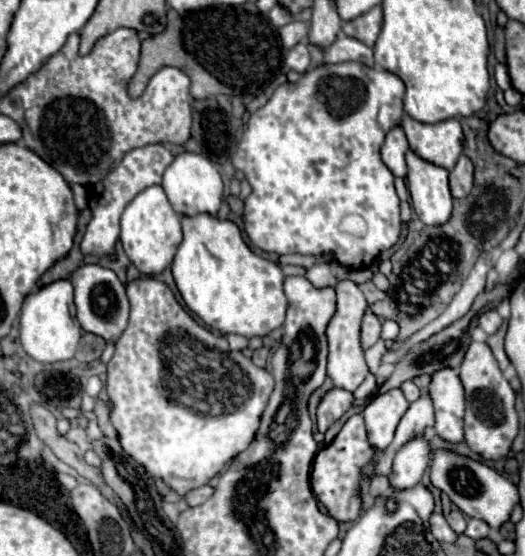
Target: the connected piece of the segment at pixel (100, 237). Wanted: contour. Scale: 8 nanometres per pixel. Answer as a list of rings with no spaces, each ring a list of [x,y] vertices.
[[[150,144],[144,148],[136,148],[96,186],[88,188],[88,206],[92,210],[92,220],[86,226],[86,234],[82,238],[82,252],[94,254],[94,256],[112,256],[114,244],[120,236],[120,218],[124,208],[134,200],[136,194],[140,194],[144,188],[160,184],[164,170],[174,160],[172,152],[162,144]]]

